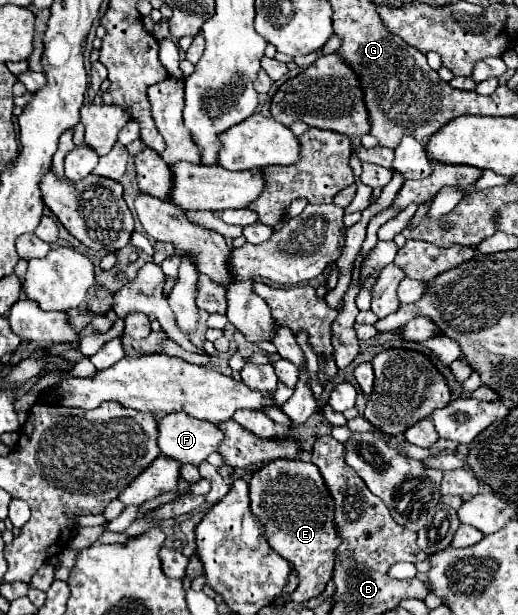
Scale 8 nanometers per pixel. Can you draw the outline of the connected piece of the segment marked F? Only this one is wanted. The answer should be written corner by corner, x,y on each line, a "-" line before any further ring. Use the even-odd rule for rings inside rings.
186,413
158,415
158,447
160,447
160,453
164,457
172,457
174,461
198,465
220,445
222,439
224,439
224,433
216,425
212,425
210,421
200,421
200,419
194,419

